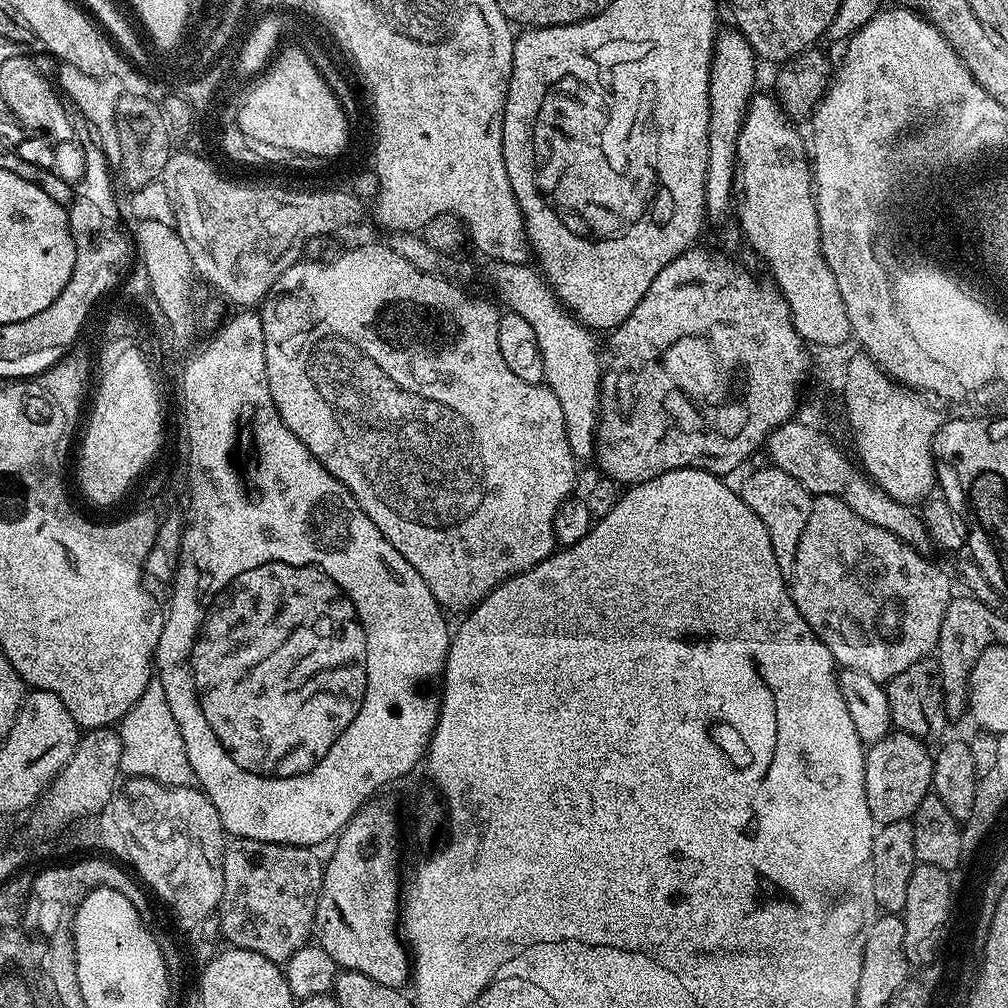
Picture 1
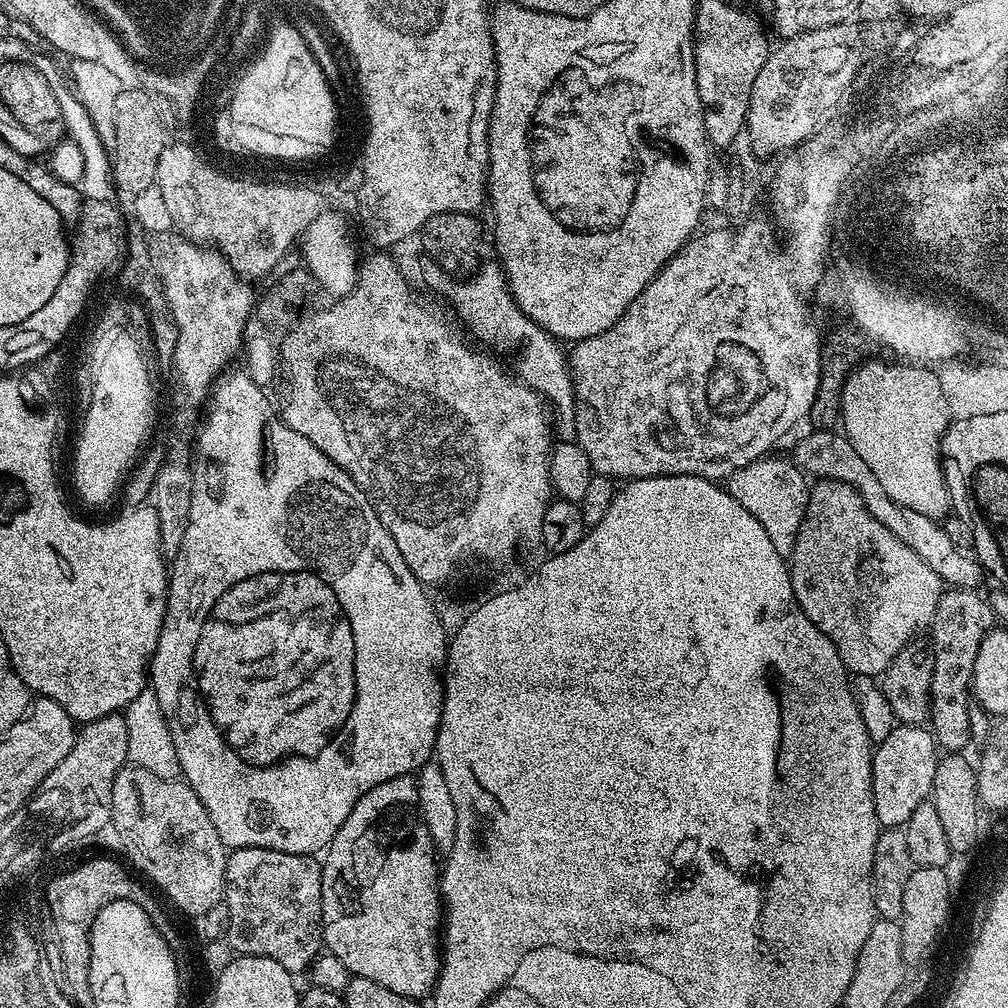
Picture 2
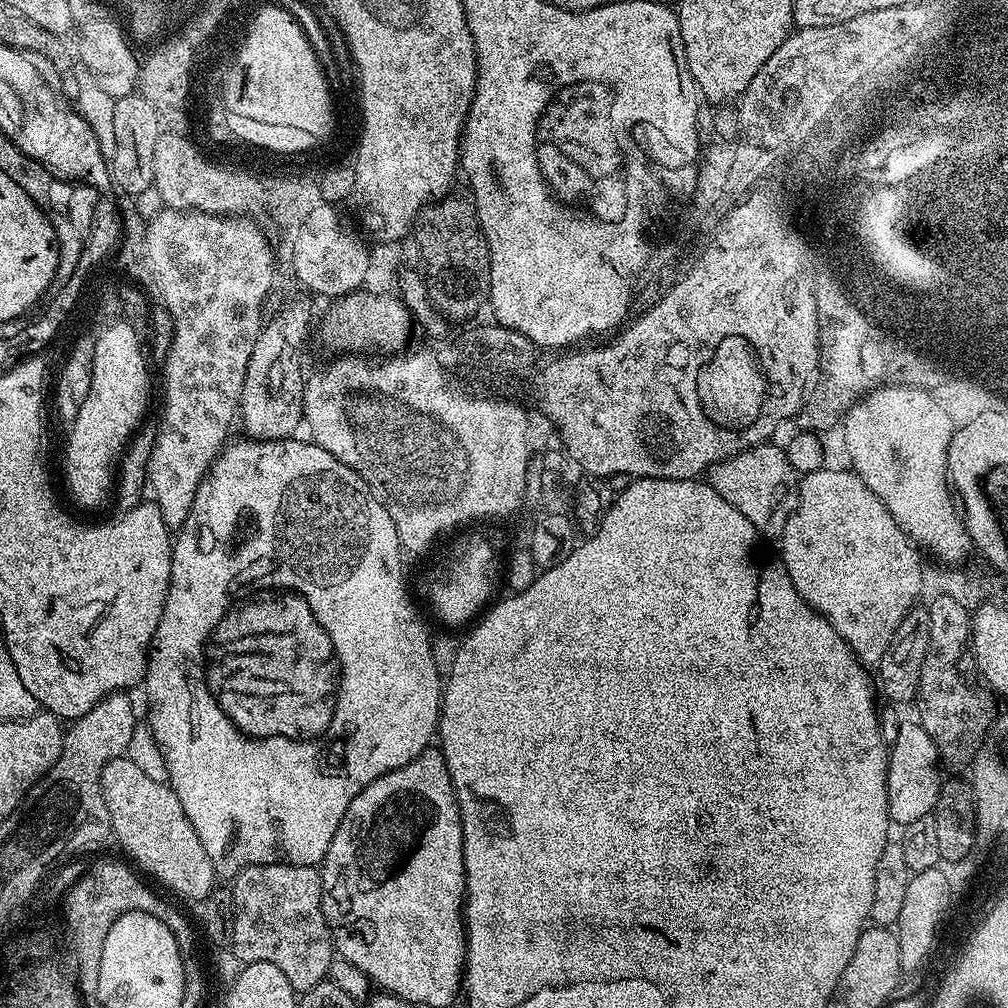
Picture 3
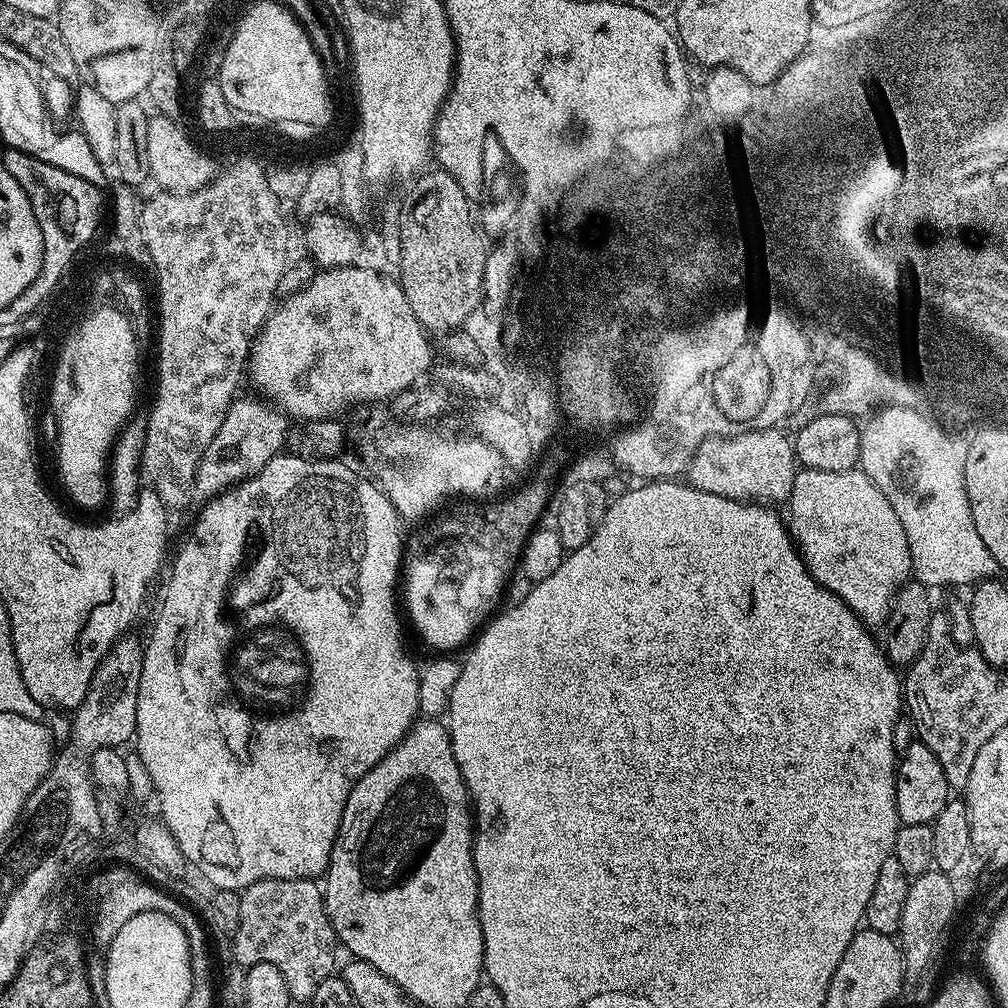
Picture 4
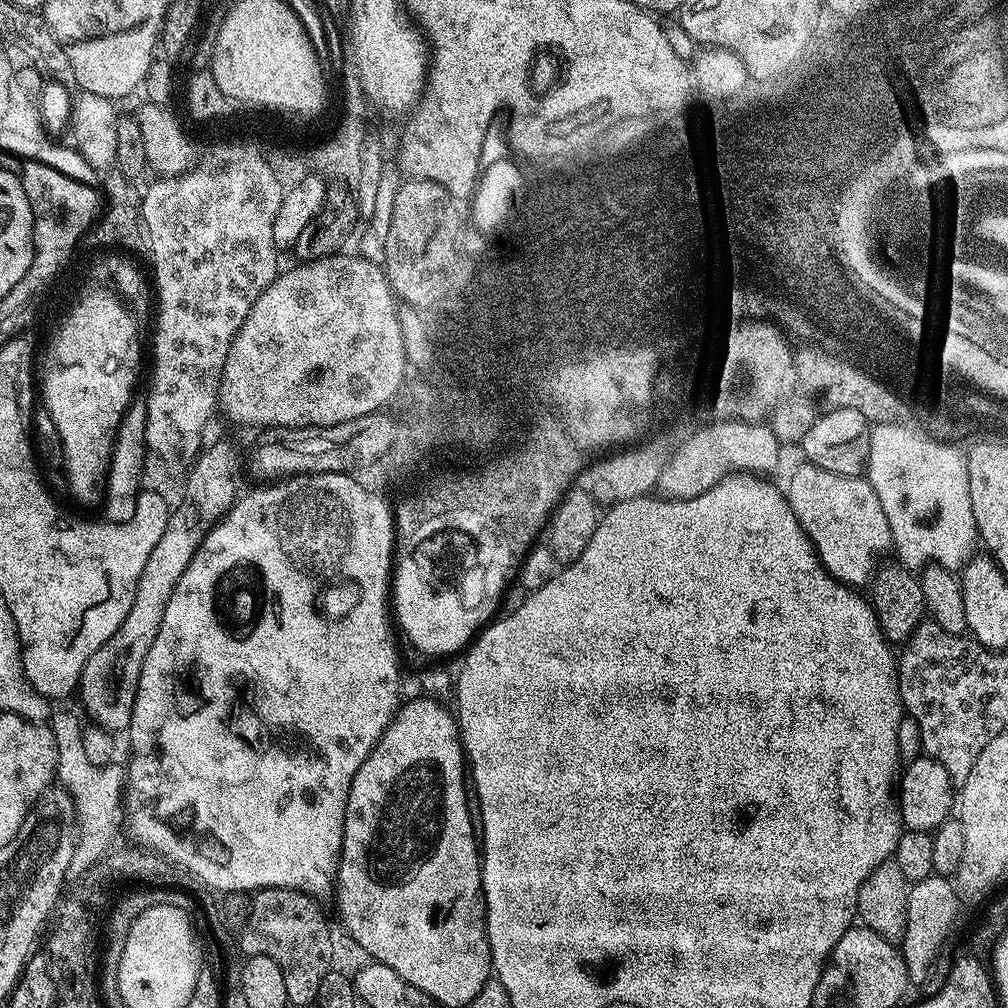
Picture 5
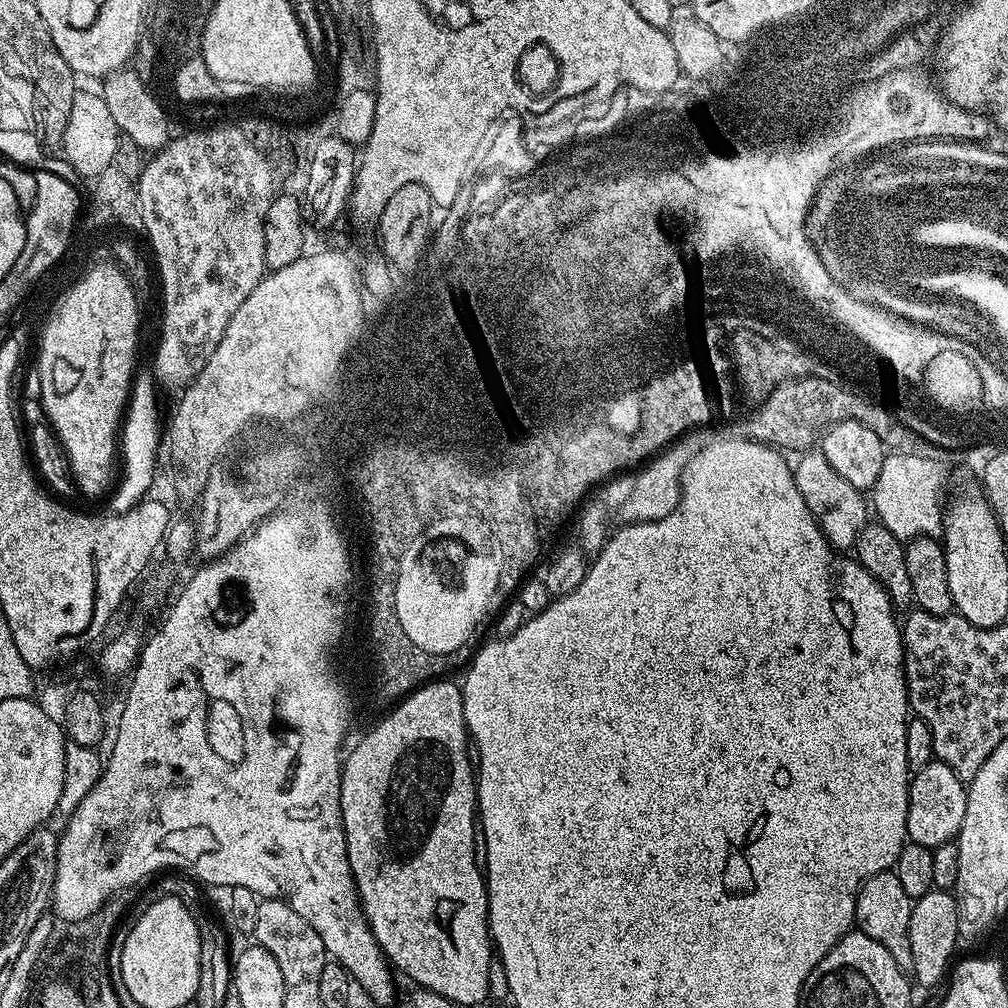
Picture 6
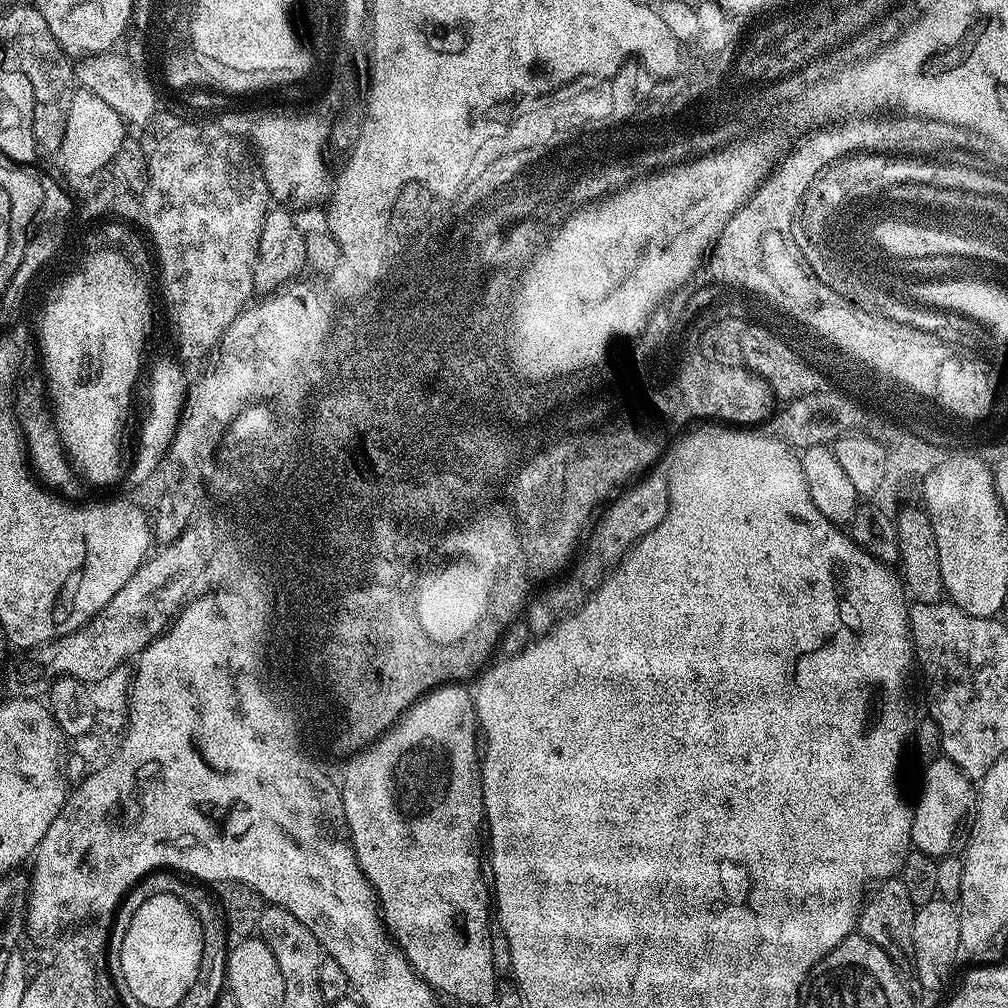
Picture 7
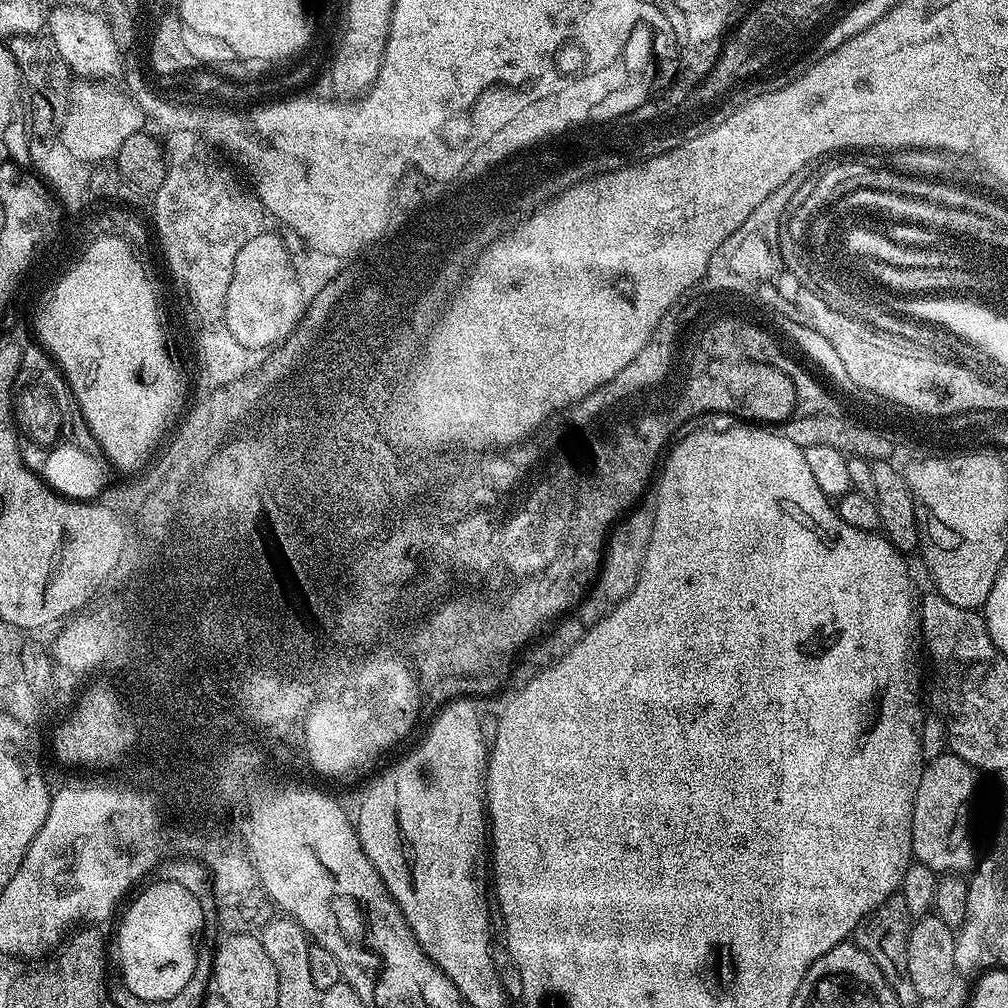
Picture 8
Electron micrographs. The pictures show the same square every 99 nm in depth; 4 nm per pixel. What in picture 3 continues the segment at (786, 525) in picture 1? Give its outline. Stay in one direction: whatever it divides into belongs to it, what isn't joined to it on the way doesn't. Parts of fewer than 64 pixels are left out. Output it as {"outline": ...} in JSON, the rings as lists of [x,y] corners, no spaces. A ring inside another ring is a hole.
{"outline":[[[765,442],[748,449],[747,452],[739,452],[737,456],[726,458],[712,467],[706,480],[715,492],[722,494],[722,498],[730,502],[730,506],[734,506],[734,510],[750,518],[761,537],[778,538],[790,514],[796,509],[800,485],[797,472],[787,461],[785,449],[780,446],[775,448],[774,445],[775,443]]]}

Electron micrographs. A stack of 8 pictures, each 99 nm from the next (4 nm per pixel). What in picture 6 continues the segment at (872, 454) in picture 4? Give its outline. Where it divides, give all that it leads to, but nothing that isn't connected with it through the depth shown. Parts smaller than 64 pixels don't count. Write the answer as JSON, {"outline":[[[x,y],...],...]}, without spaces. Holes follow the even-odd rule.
{"outline":[[[900,450],[897,456],[885,455],[882,472],[878,475],[875,487],[870,492],[870,504],[874,509],[874,516],[879,523],[890,530],[902,541],[915,540],[917,536],[939,537],[944,531],[944,513],[946,511],[946,496],[944,500],[944,483],[948,476],[944,473],[945,465],[933,459],[914,460],[912,450]]]}

